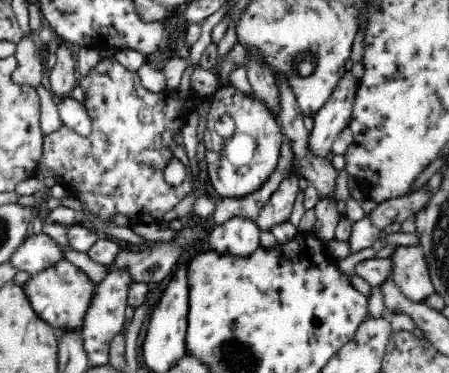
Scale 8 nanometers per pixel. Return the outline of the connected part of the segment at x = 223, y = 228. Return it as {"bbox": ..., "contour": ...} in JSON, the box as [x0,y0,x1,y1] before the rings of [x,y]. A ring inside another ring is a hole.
{"bbox":[208,215,260,255],"contour":[[[244,215],[234,216],[221,224],[214,224],[209,231],[208,243],[218,253],[248,255],[259,245],[260,231],[256,220]]]}

